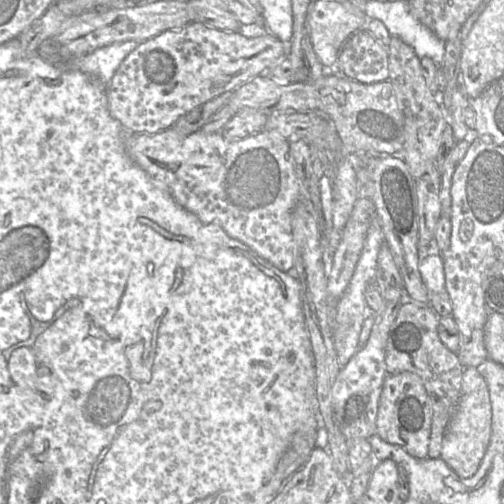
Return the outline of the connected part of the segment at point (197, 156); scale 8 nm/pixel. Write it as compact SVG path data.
M170 126L154 134L128 134L125 139L125 147L129 157L141 167L155 183L167 191L179 206L195 214L203 223L219 226L228 236L248 246L258 256L268 261L280 271L287 272L294 267L294 241L291 216L298 201L303 198L309 198L309 193L307 189L302 188L295 173L290 154L290 141L288 139L277 132L262 130L246 138L228 140L219 132L206 133L202 130L183 135Z

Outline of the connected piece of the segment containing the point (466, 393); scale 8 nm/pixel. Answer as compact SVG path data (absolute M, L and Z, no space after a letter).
M466 367L462 373L460 399L451 417L442 441L440 458L460 477L470 478L479 468L491 437L492 408L487 384L475 367Z

